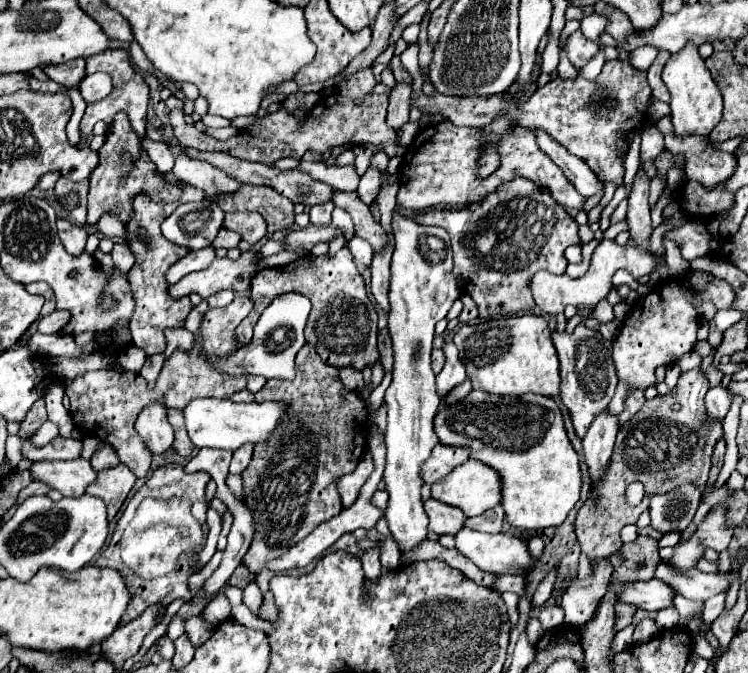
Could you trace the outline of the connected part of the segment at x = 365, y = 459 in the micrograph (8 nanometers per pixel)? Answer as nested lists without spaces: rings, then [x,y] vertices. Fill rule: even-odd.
[[[367,451],[367,453],[361,457],[357,469],[355,469],[353,473],[349,473],[349,475],[343,475],[343,477],[337,481],[337,491],[339,491],[339,495],[341,495],[343,507],[347,507],[347,503],[353,503],[353,501],[357,499],[357,493],[359,493],[361,485],[369,479],[369,475],[373,473],[373,469],[375,469],[375,467],[373,467],[373,459],[371,459],[371,453]]]

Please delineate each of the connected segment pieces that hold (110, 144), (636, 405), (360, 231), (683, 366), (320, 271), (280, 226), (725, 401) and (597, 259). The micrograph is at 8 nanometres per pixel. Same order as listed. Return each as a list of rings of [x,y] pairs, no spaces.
[[[117,117],[113,127],[107,131],[107,141],[99,149],[99,165],[89,177],[89,195],[87,195],[87,223],[95,225],[97,219],[105,211],[113,211],[123,223],[129,219],[131,199],[137,193],[151,195],[153,201],[177,201],[181,195],[181,189],[177,185],[165,183],[155,165],[149,161],[149,157],[141,149],[141,139],[133,133],[129,121],[125,117]]]
[[[629,389],[629,393],[627,393],[627,399],[625,399],[625,409],[623,409],[623,413],[621,413],[621,417],[619,417],[619,421],[621,421],[621,425],[623,423],[627,423],[641,407],[645,403],[645,391],[643,389]]]
[[[335,189],[333,191],[333,197],[331,197],[333,205],[337,203],[345,203],[349,209],[345,209],[351,219],[353,219],[353,225],[355,225],[355,235],[369,241],[371,247],[375,251],[381,251],[385,241],[387,241],[387,233],[383,231],[383,227],[373,219],[369,207],[365,207],[365,203],[357,197],[357,193],[347,193],[347,191],[339,191]]]
[[[693,351],[693,353],[685,355],[685,357],[681,357],[681,361],[677,361],[677,365],[679,365],[681,373],[687,373],[687,371],[697,369],[697,367],[701,365],[701,357],[699,357],[699,355]]]
[[[345,247],[333,259],[307,255],[289,265],[273,267],[269,269],[269,273],[261,273],[261,277],[253,281],[251,301],[255,303],[255,307],[249,313],[249,317],[245,317],[237,327],[239,345],[249,343],[249,339],[253,337],[253,327],[259,319],[259,309],[267,309],[267,305],[277,295],[289,291],[301,293],[313,303],[305,337],[307,343],[317,347],[317,353],[325,363],[335,365],[339,369],[341,367],[363,369],[367,363],[377,361],[377,311],[369,301],[363,277],[357,271],[351,253]]]
[[[241,185],[235,195],[231,195],[233,207],[219,203],[225,211],[259,211],[267,221],[268,233],[277,233],[295,227],[293,203],[281,197],[273,187]]]
[[[721,385],[709,389],[707,395],[705,395],[705,407],[707,407],[709,421],[723,421],[729,407],[731,407],[729,391],[725,387],[721,387]]]
[[[603,239],[597,249],[593,251],[593,261],[589,271],[583,277],[571,279],[567,275],[551,275],[547,271],[537,271],[531,279],[531,289],[533,289],[533,299],[539,309],[543,309],[549,315],[559,315],[563,313],[565,305],[597,305],[603,297],[607,297],[609,289],[613,287],[611,277],[617,269],[627,269],[633,279],[639,279],[643,275],[649,275],[653,267],[657,267],[659,257],[653,255],[651,251],[637,249],[637,247],[621,247],[611,239]]]

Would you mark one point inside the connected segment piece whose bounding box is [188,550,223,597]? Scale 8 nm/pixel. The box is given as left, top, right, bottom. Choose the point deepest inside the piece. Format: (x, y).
(196, 581)

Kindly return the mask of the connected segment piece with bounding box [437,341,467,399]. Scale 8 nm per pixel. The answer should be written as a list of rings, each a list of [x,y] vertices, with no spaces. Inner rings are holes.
[[[449,341],[449,343],[443,347],[443,351],[445,351],[447,361],[445,361],[443,371],[437,375],[437,393],[439,393],[441,399],[445,399],[459,383],[463,383],[463,381],[467,379],[467,375],[465,375],[465,365],[463,365],[463,363],[459,361],[459,357],[457,357],[457,347]]]

